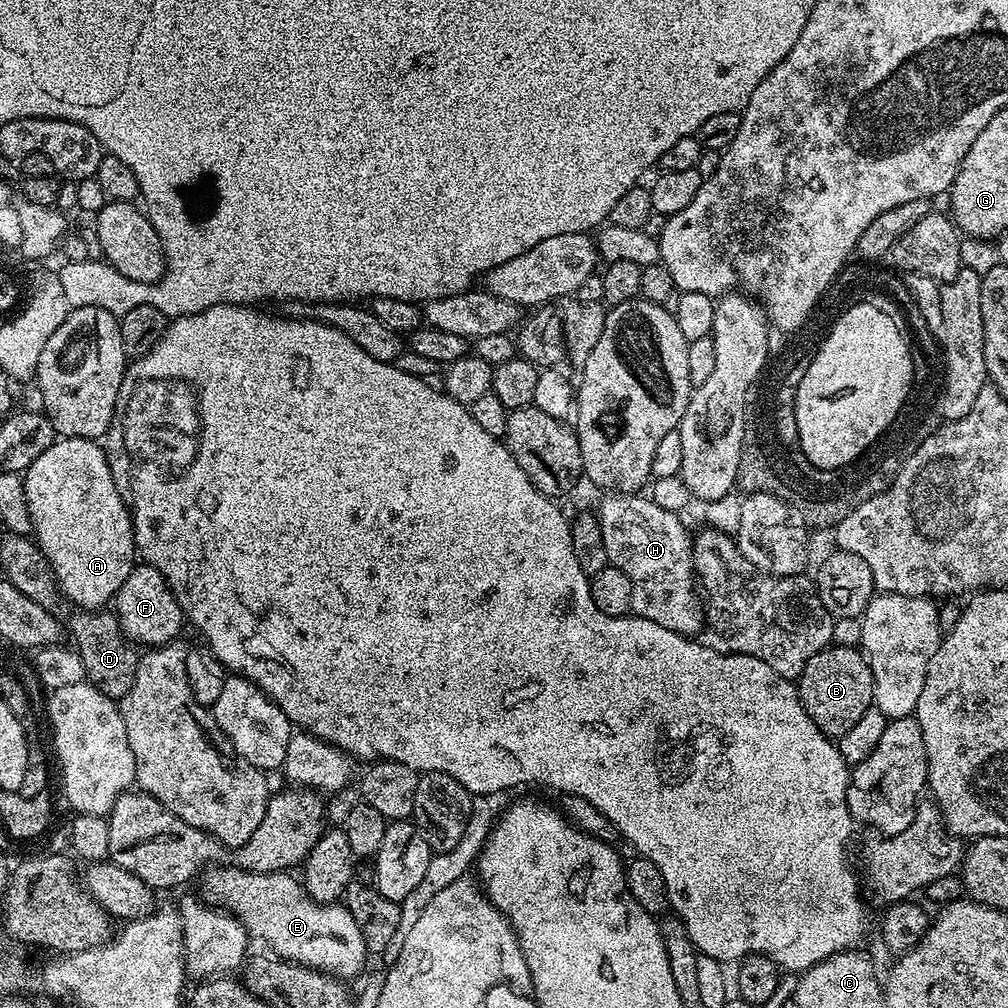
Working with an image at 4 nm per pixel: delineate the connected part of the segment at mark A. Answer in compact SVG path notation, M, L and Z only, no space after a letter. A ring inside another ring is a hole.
M73 436L60 438L43 450L40 457L34 458L23 477L34 539L59 583L59 591L65 597L68 595L77 609L103 609L107 605L104 603L107 600L109 603L122 582L126 582L138 560L132 515L124 504L122 494L118 494L114 474L108 465L108 455L97 441Z

